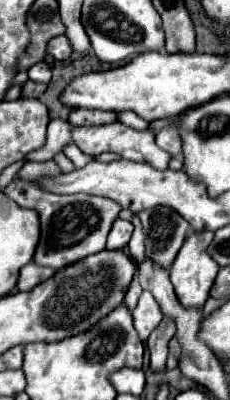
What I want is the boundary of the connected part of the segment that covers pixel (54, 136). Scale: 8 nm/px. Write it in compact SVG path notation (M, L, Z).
M55 118L47 126L47 142L45 142L45 146L41 146L39 150L27 154L27 160L45 162L45 160L53 158L57 152L61 152L69 142L71 142L71 126L69 126L69 122L65 122L61 118Z

